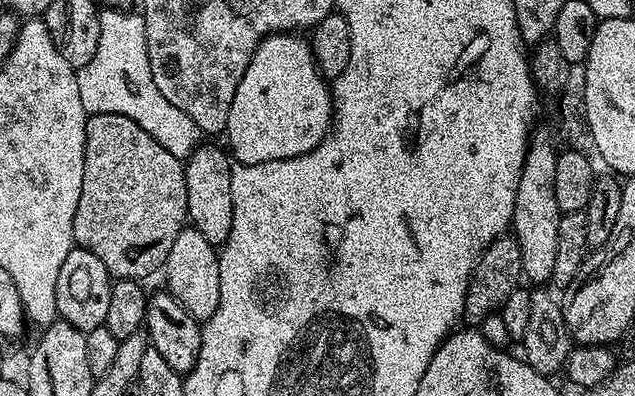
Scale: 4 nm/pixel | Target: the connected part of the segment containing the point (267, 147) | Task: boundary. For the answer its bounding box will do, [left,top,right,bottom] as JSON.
[223,32,333,165]

